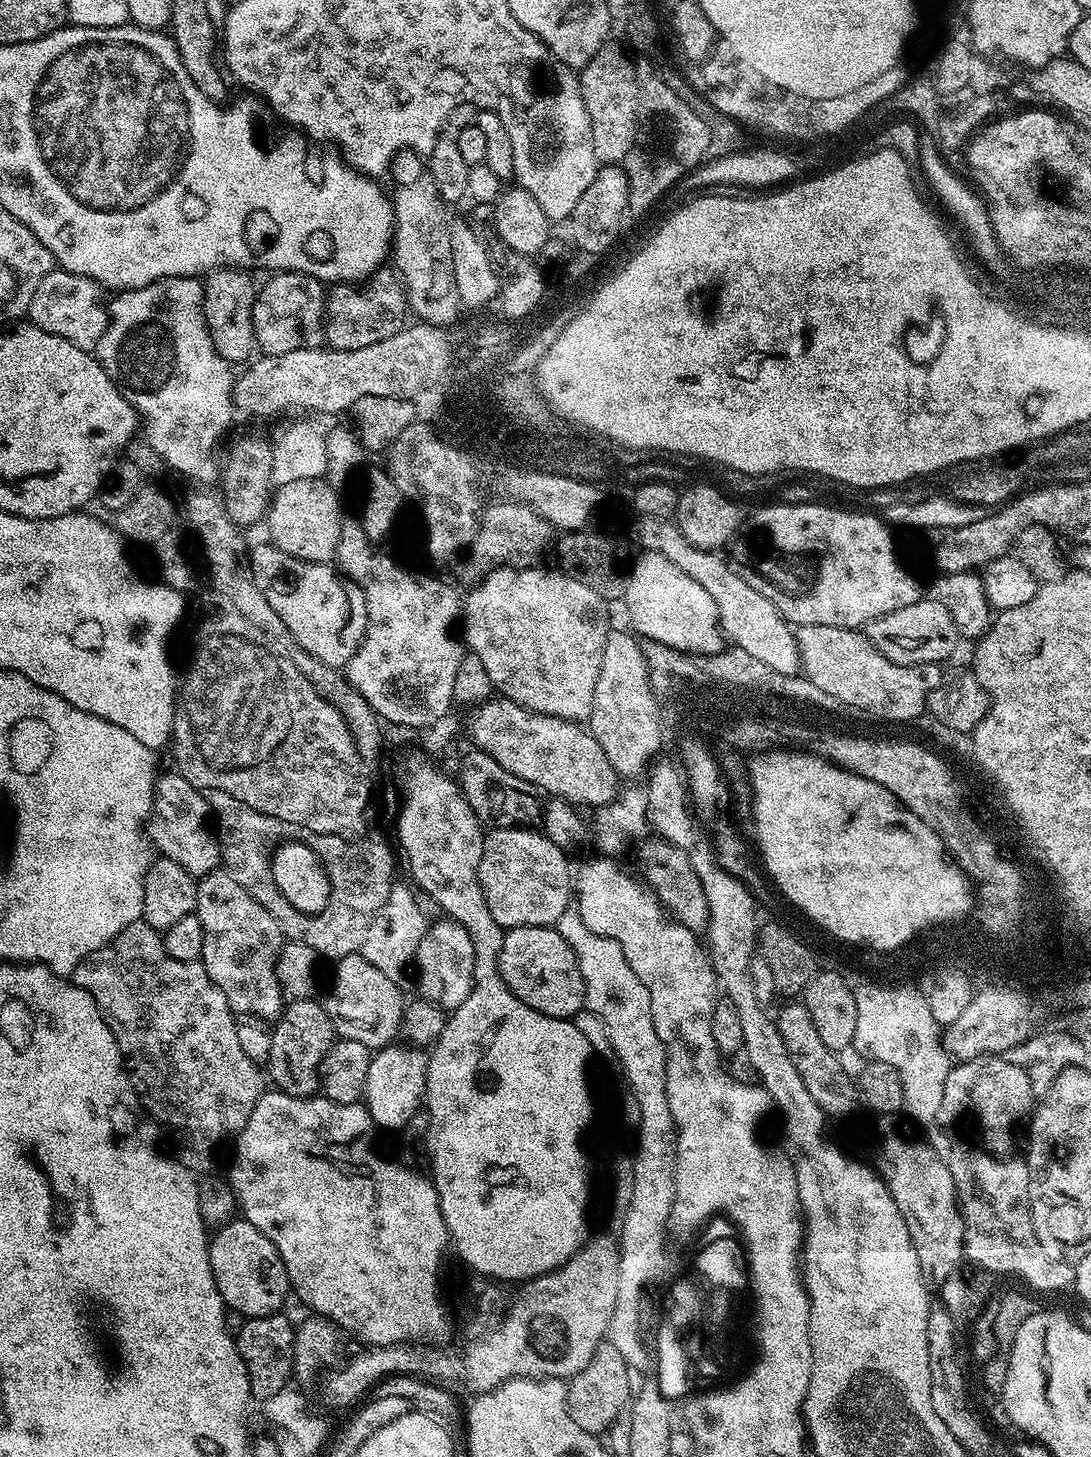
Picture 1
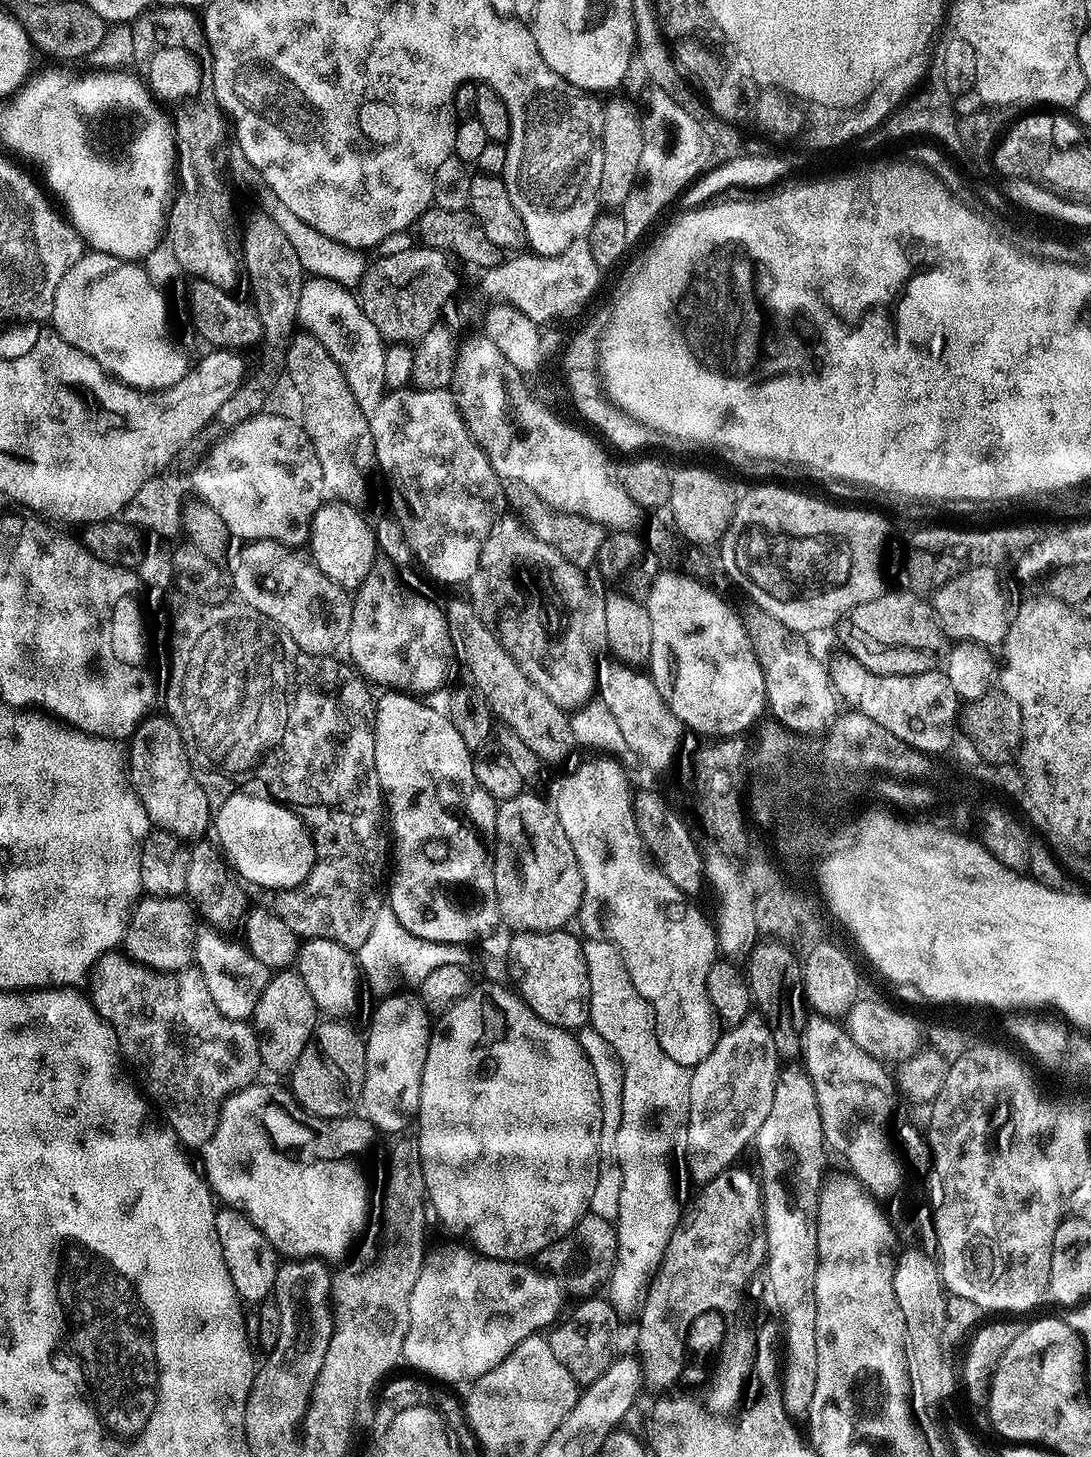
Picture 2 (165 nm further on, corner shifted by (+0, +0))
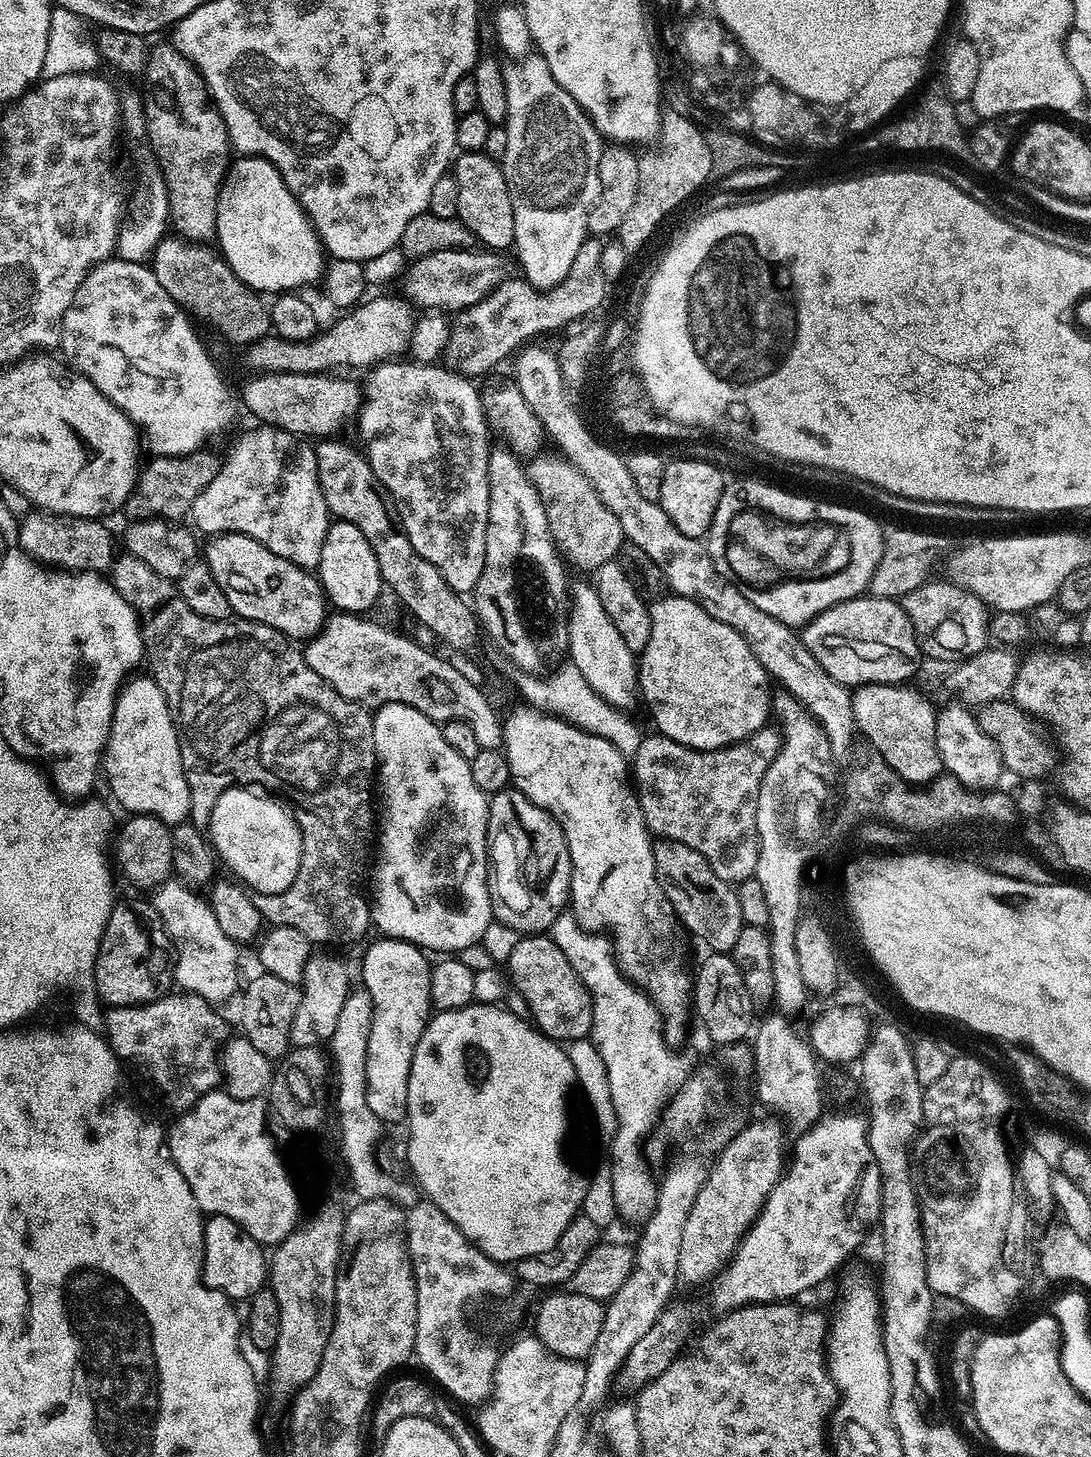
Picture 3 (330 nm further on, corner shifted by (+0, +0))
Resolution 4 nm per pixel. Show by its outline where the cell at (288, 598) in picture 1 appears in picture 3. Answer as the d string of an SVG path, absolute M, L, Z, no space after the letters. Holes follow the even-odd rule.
M237 532L216 534L209 540L207 566L239 619L270 626L296 642L307 641L319 632L326 619L326 597L319 579L309 569L278 558L254 538Z

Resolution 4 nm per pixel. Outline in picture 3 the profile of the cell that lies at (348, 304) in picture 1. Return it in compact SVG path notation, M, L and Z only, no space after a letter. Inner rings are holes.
M455 248L418 258L407 265L403 295L420 310L461 310L482 302L497 286L509 279L508 260L503 251Z

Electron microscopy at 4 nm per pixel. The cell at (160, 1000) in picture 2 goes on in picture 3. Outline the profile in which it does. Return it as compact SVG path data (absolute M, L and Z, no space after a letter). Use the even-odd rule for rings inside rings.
M176 995L134 1008L108 1008L104 1028L112 1053L121 1062L137 1064L170 1107L187 1110L221 1083L218 1055L230 1032L211 1003L196 995Z

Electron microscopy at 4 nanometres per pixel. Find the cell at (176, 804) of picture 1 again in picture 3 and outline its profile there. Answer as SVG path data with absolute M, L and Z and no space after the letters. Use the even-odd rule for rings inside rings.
M133 675L116 694L102 772L108 775L112 796L125 808L125 813L157 816L163 824L175 826L185 823L191 814L185 753L173 709L168 709L163 690L151 675L143 675Z

